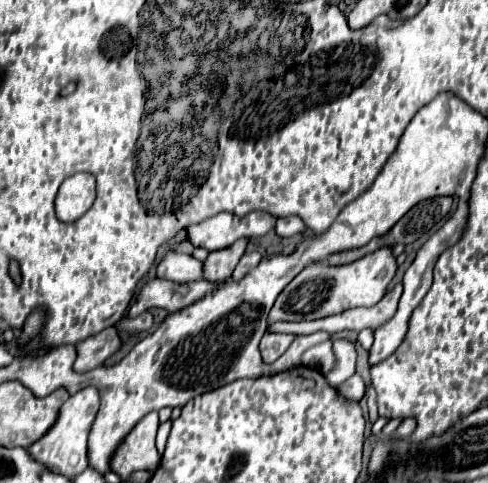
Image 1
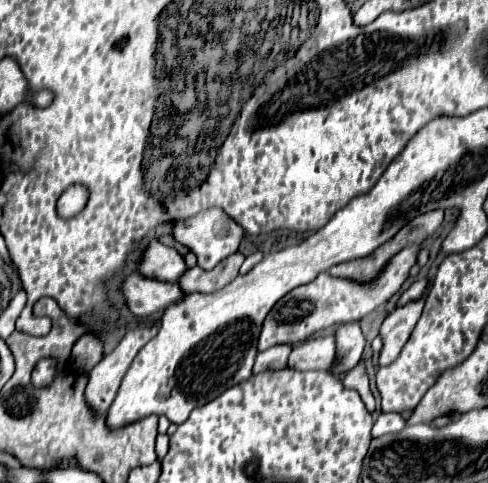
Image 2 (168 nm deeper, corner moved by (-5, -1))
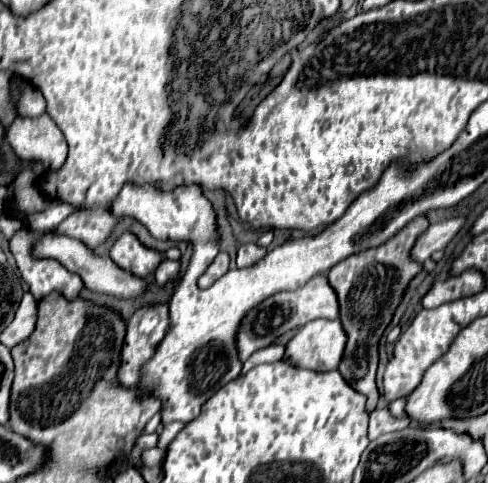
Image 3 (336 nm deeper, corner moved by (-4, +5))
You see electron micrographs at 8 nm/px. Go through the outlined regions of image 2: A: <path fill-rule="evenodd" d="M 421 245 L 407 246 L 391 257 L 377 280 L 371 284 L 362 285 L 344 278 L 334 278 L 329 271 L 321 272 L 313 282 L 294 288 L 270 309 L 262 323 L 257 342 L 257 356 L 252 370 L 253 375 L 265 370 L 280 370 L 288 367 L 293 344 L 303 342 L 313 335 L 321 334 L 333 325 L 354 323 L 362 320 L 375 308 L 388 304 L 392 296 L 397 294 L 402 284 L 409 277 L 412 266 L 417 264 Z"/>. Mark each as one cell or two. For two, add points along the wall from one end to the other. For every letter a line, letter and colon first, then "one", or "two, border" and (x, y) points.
A: two, border (291, 345), (289, 343), (278, 343), (258, 352)

